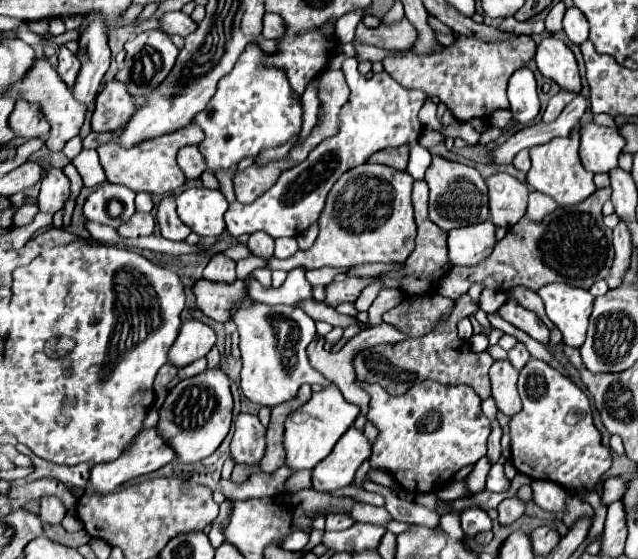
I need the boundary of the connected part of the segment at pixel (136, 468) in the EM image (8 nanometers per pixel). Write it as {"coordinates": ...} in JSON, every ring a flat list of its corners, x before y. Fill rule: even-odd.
{"coordinates":[[149,428,149,430,141,430,129,444,127,450,123,450,123,454,117,458,117,460,111,460,111,462,101,462,101,464,95,464,91,468,91,476,89,476,89,486,91,490,99,492,99,494,107,494,107,492,113,492,117,486,121,486,123,482,127,480,133,480,137,476,143,476,143,474,149,474,153,470,159,470,161,466,169,464,171,460,175,458,175,452,167,446,167,442,163,442,163,438,155,432,155,428]]}

